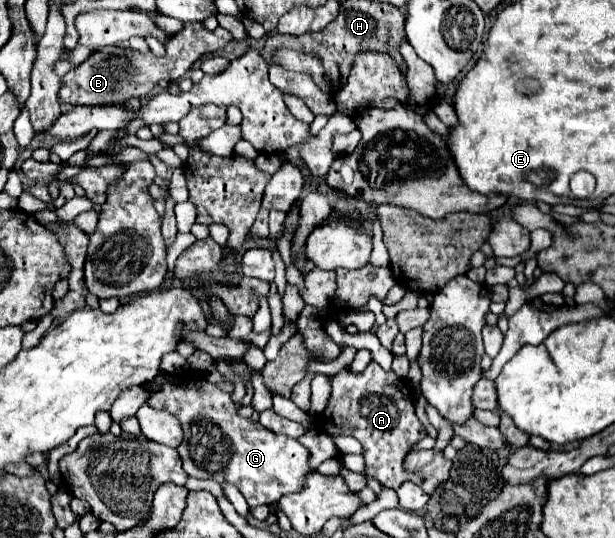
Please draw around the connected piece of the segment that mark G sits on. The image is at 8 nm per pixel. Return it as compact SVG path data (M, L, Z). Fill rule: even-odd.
M164 372L154 380L142 384L148 392L146 404L156 410L174 414L184 430L184 440L178 446L178 454L184 472L192 478L214 480L220 486L234 484L248 506L274 504L280 496L300 490L308 468L308 450L294 438L276 434L252 418L240 416L240 404L232 400L230 392L224 392L218 384L208 382L204 376L188 380L188 384L172 382ZM156 384L156 388L150 388Z

